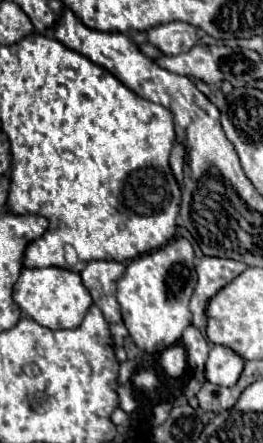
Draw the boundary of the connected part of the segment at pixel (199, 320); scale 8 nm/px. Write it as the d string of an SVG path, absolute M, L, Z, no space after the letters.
M204 257L198 265L198 285L194 289L194 295L190 299L190 311L194 315L194 325L198 329L206 329L208 317L206 307L210 299L226 287L234 277L238 277L246 269L244 263L232 261L232 259L218 259L218 257Z

